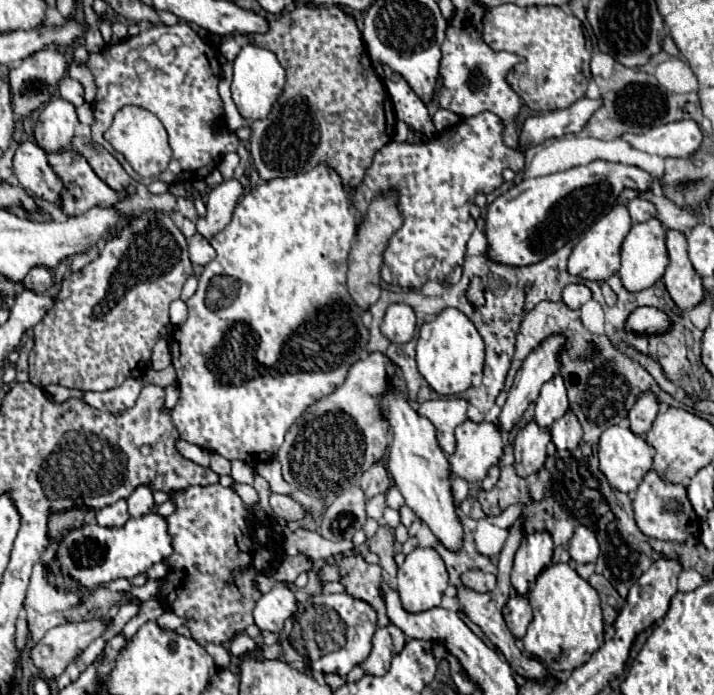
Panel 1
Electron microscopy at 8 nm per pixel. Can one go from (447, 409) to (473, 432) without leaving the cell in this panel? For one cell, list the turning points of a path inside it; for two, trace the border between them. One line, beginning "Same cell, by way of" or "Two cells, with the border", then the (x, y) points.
Two cells, with the border (448, 456), (452, 455), (455, 452), (455, 429), (459, 425), (461, 425), (461, 423), (464, 423), (467, 420)

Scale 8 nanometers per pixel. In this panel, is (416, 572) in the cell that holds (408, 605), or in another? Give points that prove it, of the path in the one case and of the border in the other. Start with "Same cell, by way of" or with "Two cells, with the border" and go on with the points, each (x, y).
Same cell, by way of (417, 590)

